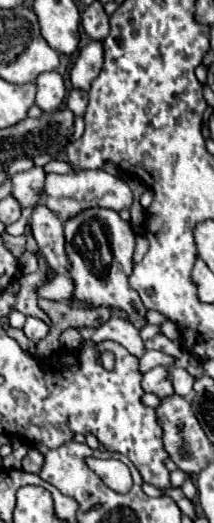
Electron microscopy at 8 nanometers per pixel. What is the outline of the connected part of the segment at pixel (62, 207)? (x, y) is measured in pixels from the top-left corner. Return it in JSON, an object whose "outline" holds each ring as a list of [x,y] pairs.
{"outline":[[[96,169],[96,171],[74,171],[74,173],[66,173],[66,175],[46,175],[46,183],[44,183],[44,191],[42,191],[42,197],[40,197],[40,203],[48,205],[54,213],[58,213],[64,221],[74,217],[76,213],[88,209],[88,207],[110,207],[114,211],[122,211],[122,209],[130,209],[132,205],[132,191],[130,187],[102,171],[102,169]]]}

